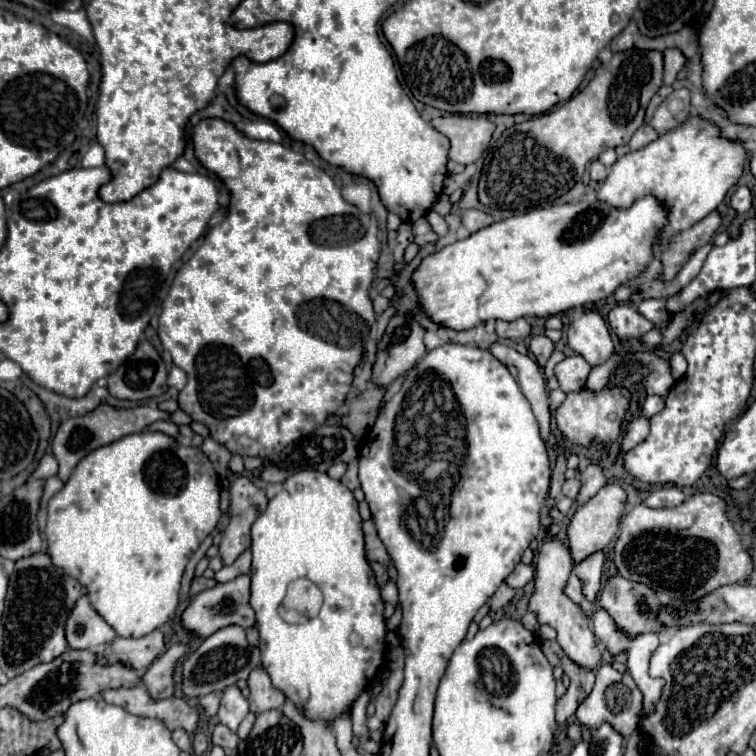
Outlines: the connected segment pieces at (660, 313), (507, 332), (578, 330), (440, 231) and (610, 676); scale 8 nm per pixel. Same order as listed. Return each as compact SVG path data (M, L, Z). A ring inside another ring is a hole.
M642 300L640 304L636 304L636 310L640 314L644 314L644 318L648 318L654 324L660 324L664 320L668 320L668 310L666 310L666 300Z
M520 318L520 320L514 320L514 322L504 322L504 320L498 320L496 322L496 334L500 338L510 338L510 340L524 340L526 336L530 336L530 324Z
M584 312L572 322L568 328L568 346L590 366L604 364L614 352L610 330L596 312Z
M428 212L428 214L426 214L426 218L428 218L428 222L430 222L432 230L434 230L438 236L444 236L444 234L448 232L446 222L444 222L444 218L442 218L440 214L436 214L436 212Z
M602 664L596 672L596 686L594 686L592 694L578 706L576 718L580 720L580 724L584 724L588 728L596 728L596 726L600 726L600 722L612 722L612 726L616 726L616 730L620 730L620 734L624 734L624 738L628 738L640 722L640 712L642 712L642 694L636 688L636 684L632 682L632 676L620 674L612 666ZM626 690L628 690L628 696L624 698Z

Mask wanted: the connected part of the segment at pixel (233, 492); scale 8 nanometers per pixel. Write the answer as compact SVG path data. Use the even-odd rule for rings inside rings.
M240 476L230 488L230 524L222 534L220 556L230 566L246 548L250 548L250 526L268 504L266 492Z

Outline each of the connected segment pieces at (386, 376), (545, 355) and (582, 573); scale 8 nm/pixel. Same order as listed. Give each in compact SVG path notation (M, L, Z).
M396 314L390 318L388 328L376 348L370 382L376 386L388 386L426 354L424 328L410 314Z
M534 336L534 338L530 340L528 350L536 356L536 362L538 362L540 366L544 366L546 360L550 358L550 354L554 352L554 344L552 344L546 336Z
M596 552L592 554L592 558L586 558L584 562L574 566L576 576L582 582L582 592L586 596L586 600L596 602L600 586L602 586L602 566L604 566L604 554Z

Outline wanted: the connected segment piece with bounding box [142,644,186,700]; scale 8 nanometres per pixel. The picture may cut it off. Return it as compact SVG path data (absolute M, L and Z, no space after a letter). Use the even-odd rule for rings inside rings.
M174 644L170 646L160 658L152 662L152 666L144 672L142 684L146 686L148 694L152 700L164 700L170 698L174 692L174 682L172 682L172 672L176 666L176 660L186 652L184 644Z

